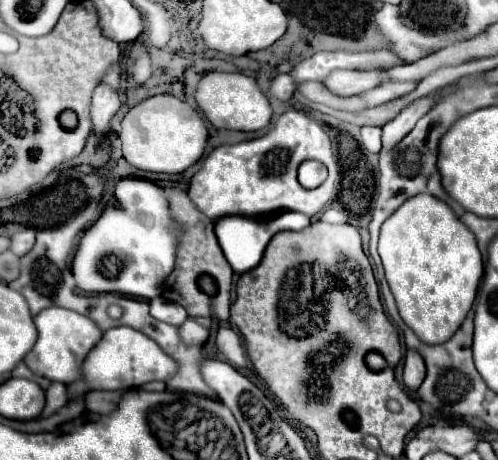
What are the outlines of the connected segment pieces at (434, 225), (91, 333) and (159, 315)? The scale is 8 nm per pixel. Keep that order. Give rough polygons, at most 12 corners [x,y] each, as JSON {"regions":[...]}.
{"regions":[[[434,195],[406,199],[378,253],[404,323],[430,345],[466,319],[474,233]],[[44,309],[24,363],[50,381],[82,379],[104,331],[76,311]],[[164,297],[150,301],[158,321],[182,325],[188,317],[180,303]]]}

